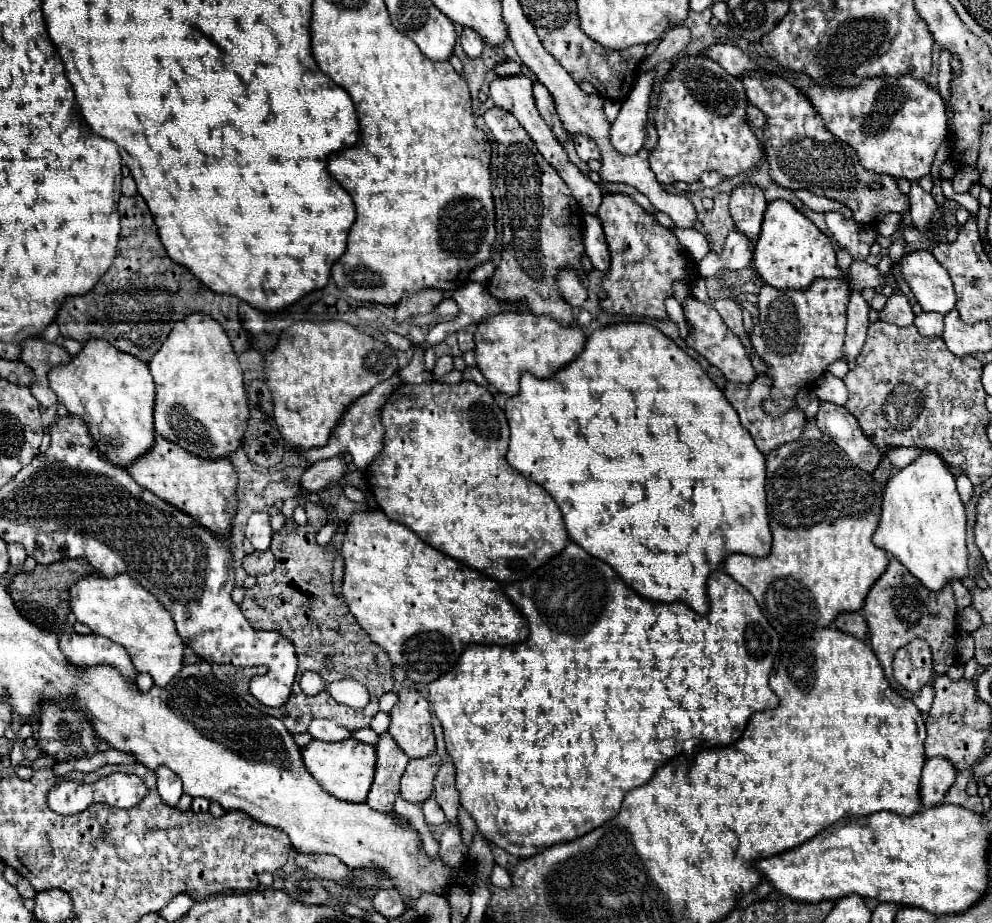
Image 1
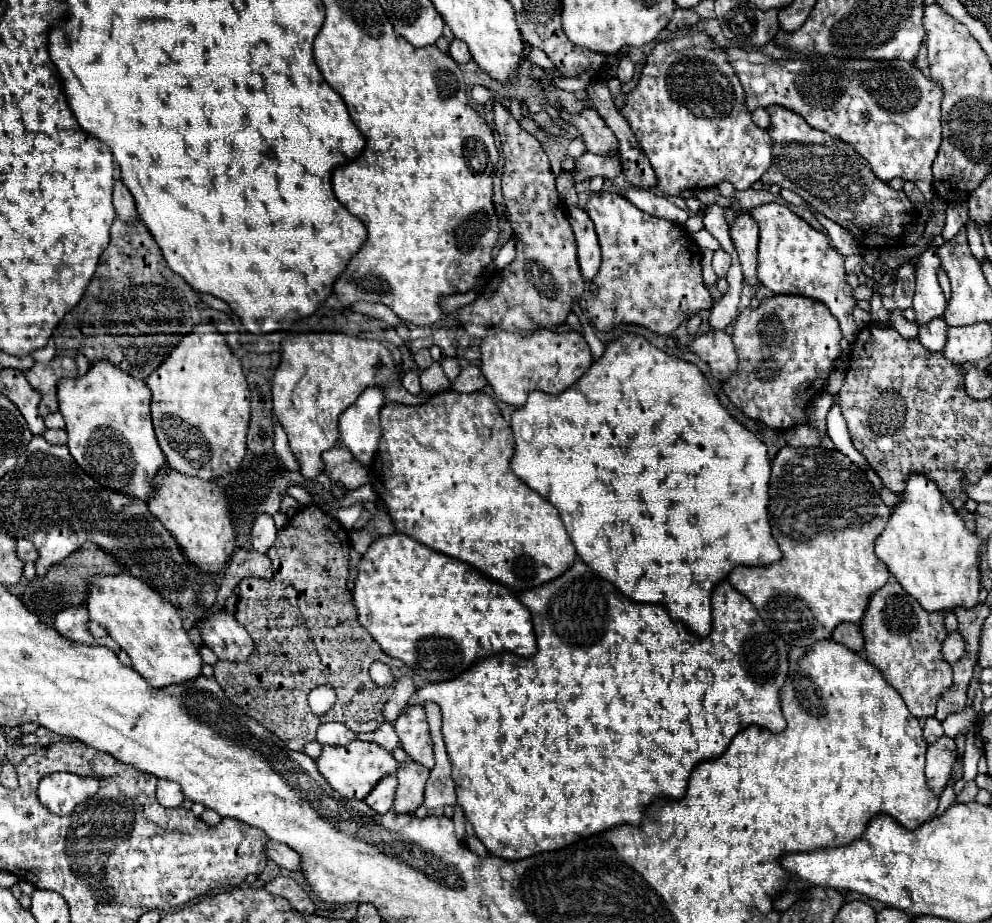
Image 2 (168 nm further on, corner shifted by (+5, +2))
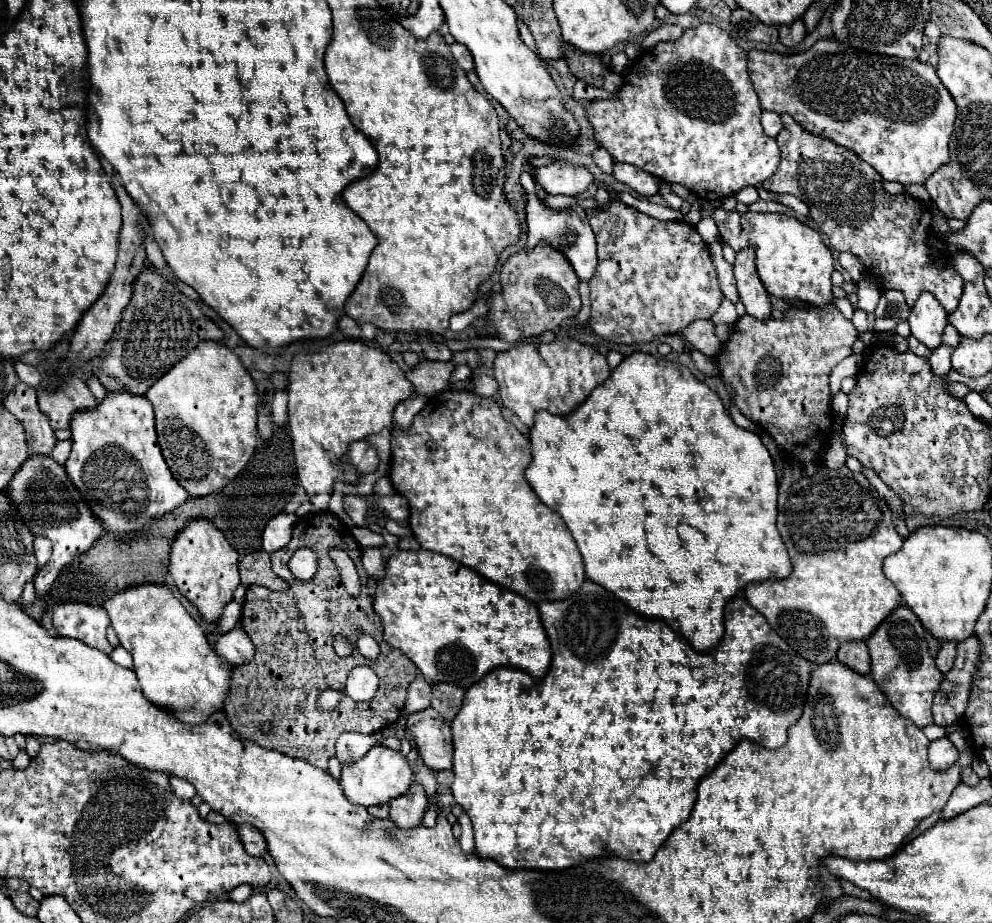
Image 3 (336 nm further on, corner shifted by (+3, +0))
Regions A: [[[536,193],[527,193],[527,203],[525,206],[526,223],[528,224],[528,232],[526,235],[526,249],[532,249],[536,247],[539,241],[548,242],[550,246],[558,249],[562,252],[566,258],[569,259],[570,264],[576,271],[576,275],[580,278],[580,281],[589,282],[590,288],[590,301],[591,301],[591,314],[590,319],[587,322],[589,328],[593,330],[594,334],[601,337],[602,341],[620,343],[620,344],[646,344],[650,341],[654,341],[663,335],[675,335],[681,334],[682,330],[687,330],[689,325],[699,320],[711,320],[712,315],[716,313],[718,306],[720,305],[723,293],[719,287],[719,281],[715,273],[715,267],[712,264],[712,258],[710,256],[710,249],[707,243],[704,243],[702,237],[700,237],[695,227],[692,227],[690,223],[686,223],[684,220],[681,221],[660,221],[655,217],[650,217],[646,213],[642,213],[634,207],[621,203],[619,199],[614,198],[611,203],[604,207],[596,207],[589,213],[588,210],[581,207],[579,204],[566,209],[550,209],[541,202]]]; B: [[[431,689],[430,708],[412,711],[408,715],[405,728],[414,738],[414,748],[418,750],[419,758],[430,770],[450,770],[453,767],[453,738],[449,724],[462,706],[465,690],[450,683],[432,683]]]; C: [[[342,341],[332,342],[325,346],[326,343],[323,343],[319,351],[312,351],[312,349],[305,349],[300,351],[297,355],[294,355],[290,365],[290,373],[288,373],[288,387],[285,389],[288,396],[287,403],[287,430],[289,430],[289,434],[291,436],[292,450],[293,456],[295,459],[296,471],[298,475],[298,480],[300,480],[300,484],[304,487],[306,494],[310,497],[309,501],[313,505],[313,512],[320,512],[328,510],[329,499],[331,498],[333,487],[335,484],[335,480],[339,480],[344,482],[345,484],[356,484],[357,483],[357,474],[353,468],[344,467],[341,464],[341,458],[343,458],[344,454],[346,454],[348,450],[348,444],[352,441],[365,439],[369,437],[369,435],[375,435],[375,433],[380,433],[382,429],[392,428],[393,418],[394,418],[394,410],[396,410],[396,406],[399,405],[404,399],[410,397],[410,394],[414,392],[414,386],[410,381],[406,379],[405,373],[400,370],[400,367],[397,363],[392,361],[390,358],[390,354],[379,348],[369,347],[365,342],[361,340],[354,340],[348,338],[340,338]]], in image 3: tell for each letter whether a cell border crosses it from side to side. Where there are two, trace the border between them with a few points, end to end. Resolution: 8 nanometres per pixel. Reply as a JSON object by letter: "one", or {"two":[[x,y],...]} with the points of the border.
{"A":{"two":[[588,212],[589,227],[594,235],[597,254],[597,266],[589,282]]},"B":{"two":[[430,706],[445,722],[449,723]]},"C":"one"}

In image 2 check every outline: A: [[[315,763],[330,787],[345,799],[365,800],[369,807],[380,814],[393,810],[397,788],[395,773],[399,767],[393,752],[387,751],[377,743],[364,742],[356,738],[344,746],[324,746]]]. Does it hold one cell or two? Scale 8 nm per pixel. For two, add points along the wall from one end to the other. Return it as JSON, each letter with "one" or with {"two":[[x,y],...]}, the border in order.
{"A":{"two":[[394,774],[384,776],[371,789],[365,800]]}}

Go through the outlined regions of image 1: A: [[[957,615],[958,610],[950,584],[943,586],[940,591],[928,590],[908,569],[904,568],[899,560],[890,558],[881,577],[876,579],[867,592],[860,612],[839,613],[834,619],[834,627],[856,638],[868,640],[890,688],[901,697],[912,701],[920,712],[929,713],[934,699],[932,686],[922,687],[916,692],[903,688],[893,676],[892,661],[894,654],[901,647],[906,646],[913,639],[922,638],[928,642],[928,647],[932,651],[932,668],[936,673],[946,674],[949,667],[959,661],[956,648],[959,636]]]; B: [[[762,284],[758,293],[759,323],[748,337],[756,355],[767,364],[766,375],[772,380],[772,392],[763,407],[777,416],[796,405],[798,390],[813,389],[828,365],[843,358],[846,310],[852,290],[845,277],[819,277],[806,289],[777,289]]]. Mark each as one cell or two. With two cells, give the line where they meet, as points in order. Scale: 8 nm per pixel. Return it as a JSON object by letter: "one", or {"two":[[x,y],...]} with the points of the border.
{"A":{"two":[[860,611],[867,625],[868,639]]},"B":"one"}

